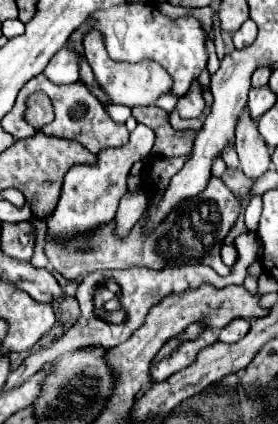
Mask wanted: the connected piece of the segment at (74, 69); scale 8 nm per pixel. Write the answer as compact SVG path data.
M64 46L60 52L56 52L56 56L52 56L48 66L44 68L44 74L48 76L50 82L72 84L78 80L78 66L80 54L74 48Z

